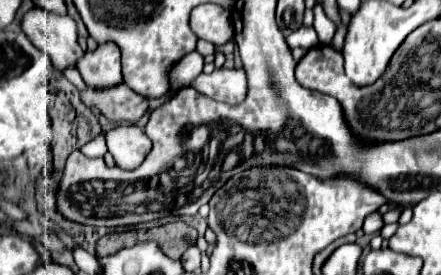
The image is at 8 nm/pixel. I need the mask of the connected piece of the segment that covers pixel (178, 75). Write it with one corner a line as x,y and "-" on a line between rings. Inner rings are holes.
196,52
186,54
170,70
170,90
176,92
182,86
190,86
194,82
194,78
198,78
202,74
202,66
204,66
204,58
200,54
196,54

